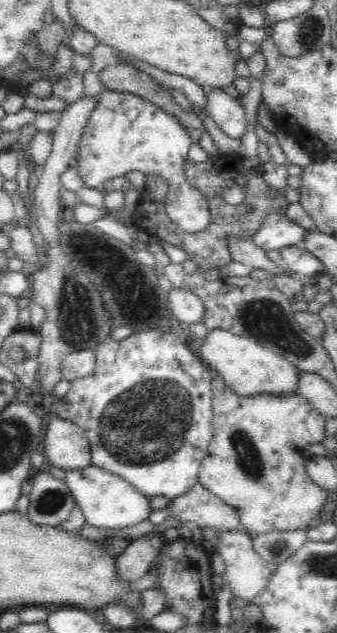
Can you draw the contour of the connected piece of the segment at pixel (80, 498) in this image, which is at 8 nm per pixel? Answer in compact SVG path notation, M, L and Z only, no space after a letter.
M96 465L71 471L65 470L65 474L63 481L68 485L69 492L72 493L76 506L80 507L88 525L120 530L148 519L152 509L147 497L137 492L128 481L120 476Z

